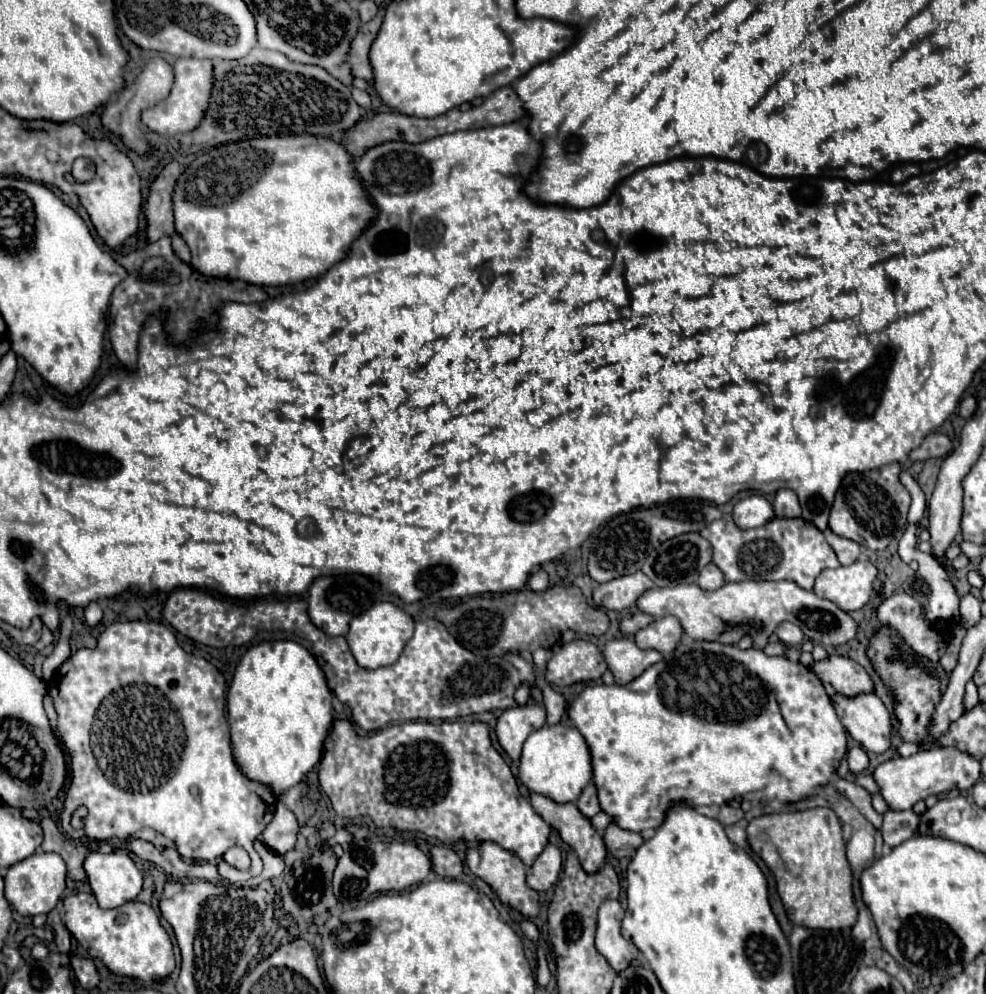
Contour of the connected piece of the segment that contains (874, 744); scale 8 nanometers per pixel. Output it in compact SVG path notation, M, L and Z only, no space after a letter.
M873 692L857 694L855 698L835 694L831 702L851 738L855 738L867 752L883 754L891 746L891 716Z

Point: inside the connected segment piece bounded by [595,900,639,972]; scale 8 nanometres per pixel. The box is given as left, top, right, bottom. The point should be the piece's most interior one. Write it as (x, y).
(619, 952)

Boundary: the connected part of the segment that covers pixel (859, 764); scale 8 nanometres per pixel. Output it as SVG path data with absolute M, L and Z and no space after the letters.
M853 746L853 748L847 752L847 762L849 762L849 770L851 770L853 774L859 774L859 772L863 772L863 770L869 766L867 752L865 752L861 746Z

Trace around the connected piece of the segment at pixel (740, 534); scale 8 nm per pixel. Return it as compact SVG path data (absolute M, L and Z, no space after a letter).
M725 514L723 518L711 522L699 532L713 546L713 562L723 572L727 582L739 580L793 580L805 590L813 590L815 578L825 568L837 568L839 560L833 548L827 544L821 530L817 530L811 522L803 518L773 518L761 528L739 530L731 518Z

